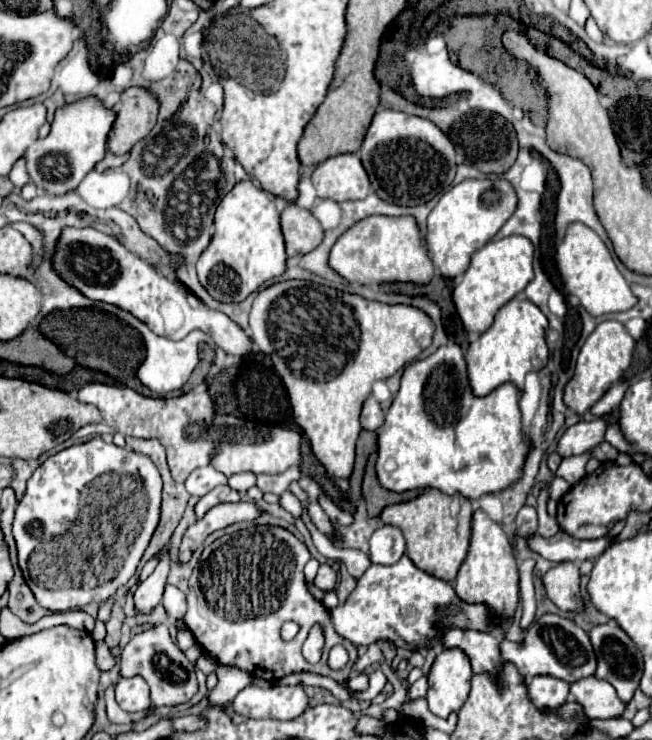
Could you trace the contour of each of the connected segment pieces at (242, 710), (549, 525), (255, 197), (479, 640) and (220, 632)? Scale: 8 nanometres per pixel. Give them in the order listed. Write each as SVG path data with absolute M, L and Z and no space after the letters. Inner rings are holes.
M247 686L233 700L233 710L245 718L291 720L309 708L303 686Z
M543 488L537 497L538 533L544 538L550 538L560 530L556 517L550 516L547 512L549 498L550 493L547 488Z
M255 180L237 182L217 206L213 240L197 262L201 284L215 300L241 302L267 280L281 276L285 268L287 254L275 198L261 190Z
M447 628L443 632L443 648L451 646L461 648L469 656L475 674L491 674L493 678L499 676L503 660L499 654L499 638L495 634Z
M253 526L247 530L239 530L235 534L227 534L217 538L211 546L207 546L189 578L189 592L187 592L187 612L185 612L185 626L191 630L193 638L201 646L205 654L209 654L221 666L235 666L253 678L263 678L269 682L277 682L279 678L293 674L293 672L313 672L335 678L339 682L349 678L349 672L357 660L357 646L347 642L347 638L339 638L335 634L329 610L321 600L315 600L307 590L307 582L303 576L303 566L309 562L307 546L295 538L289 530L279 526ZM285 620L293 620L301 626L299 634L291 642L283 642L279 636L281 624ZM321 622L325 626L325 650L317 664L309 664L303 654L301 646L309 634L313 624ZM333 644L343 644L349 650L349 662L343 670L331 670L327 666L327 654Z

